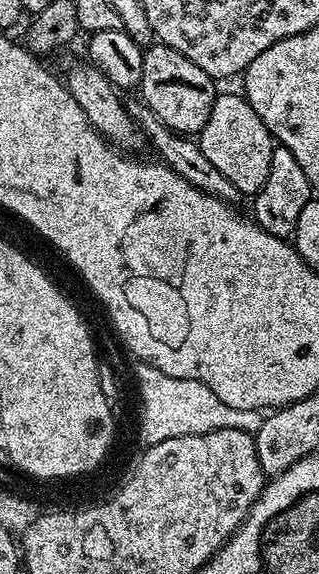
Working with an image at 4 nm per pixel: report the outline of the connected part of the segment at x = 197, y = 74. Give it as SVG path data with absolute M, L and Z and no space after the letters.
M153 43L144 49L139 96L150 107L150 111L154 111L157 119L176 133L199 135L202 127L206 127L206 119L210 119L210 107L214 107L218 92L216 85L217 82L206 75L202 67L194 67L186 55L159 43Z

